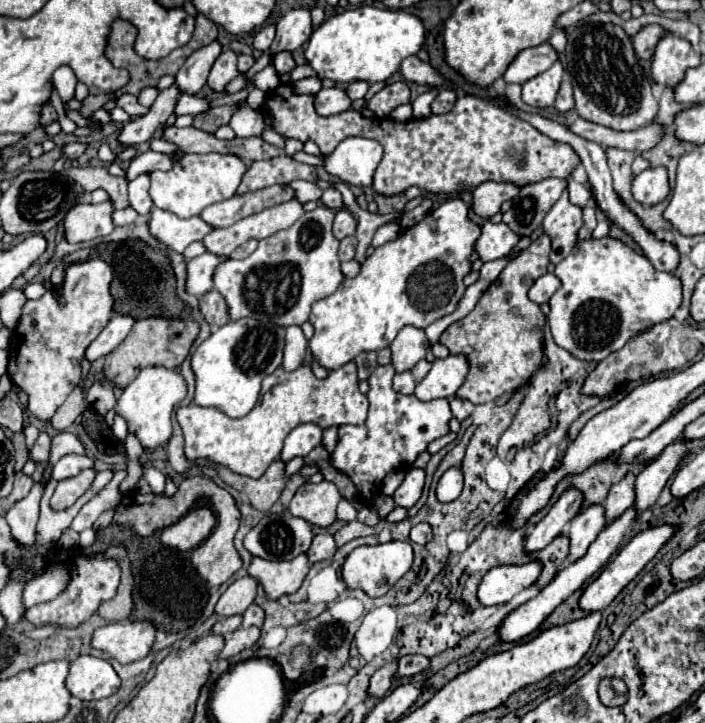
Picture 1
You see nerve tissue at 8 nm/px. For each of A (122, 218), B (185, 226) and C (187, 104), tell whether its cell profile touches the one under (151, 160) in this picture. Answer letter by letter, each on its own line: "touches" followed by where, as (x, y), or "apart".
A: apart
B: apart
C: apart

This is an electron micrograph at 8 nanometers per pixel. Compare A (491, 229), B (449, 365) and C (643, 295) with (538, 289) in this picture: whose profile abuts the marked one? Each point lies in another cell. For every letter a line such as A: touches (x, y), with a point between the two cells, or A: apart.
A: apart
B: apart
C: touches (558, 287)

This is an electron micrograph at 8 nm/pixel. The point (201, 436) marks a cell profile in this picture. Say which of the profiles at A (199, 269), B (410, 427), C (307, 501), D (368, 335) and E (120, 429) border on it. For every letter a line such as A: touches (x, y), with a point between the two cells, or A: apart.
A: apart
B: touches (365, 418)
C: apart
D: touches (341, 366)
E: apart

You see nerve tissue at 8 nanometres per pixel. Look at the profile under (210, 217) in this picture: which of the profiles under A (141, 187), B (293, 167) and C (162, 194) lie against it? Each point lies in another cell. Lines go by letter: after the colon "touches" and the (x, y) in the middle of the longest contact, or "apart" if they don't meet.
A: apart
B: touches (263, 188)
C: touches (217, 201)

